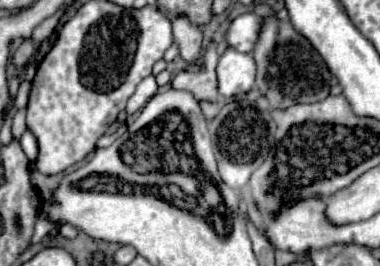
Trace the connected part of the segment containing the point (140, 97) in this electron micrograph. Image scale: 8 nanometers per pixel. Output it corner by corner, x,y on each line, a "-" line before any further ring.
154,75
146,77
146,79
136,87
136,91
132,93
132,97
128,99
128,107
126,107
128,115
138,113
138,111
140,111
140,109
150,101
150,97
154,97
156,91
158,91
158,85
156,85

